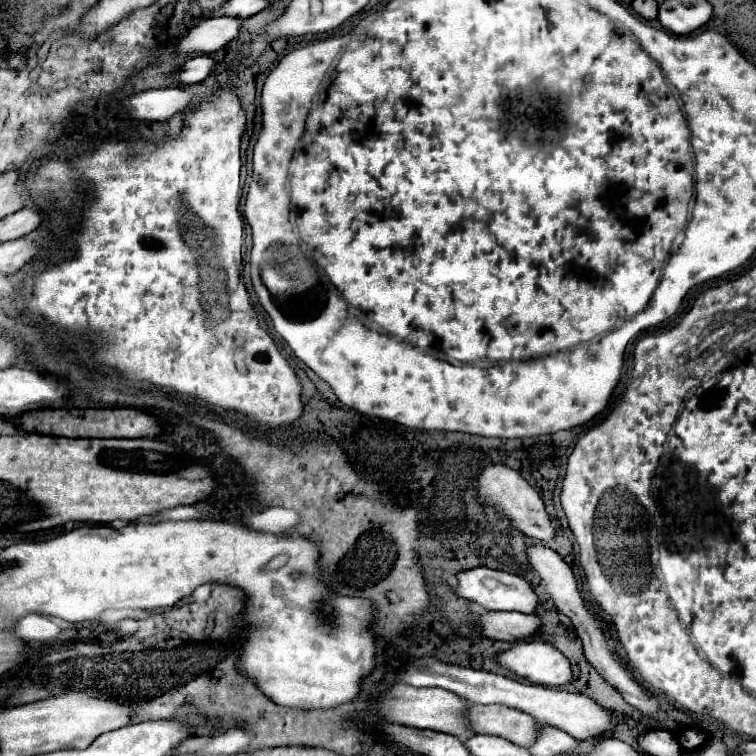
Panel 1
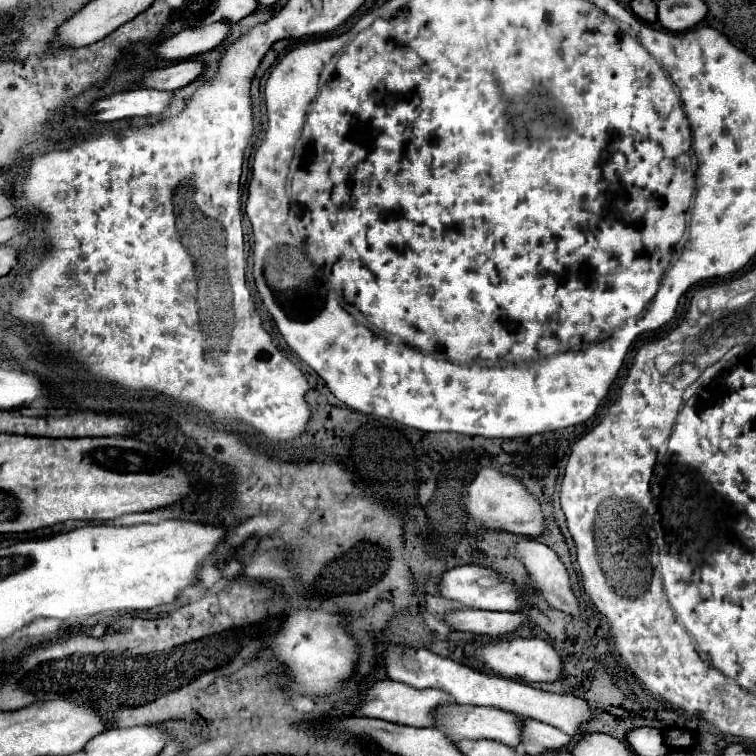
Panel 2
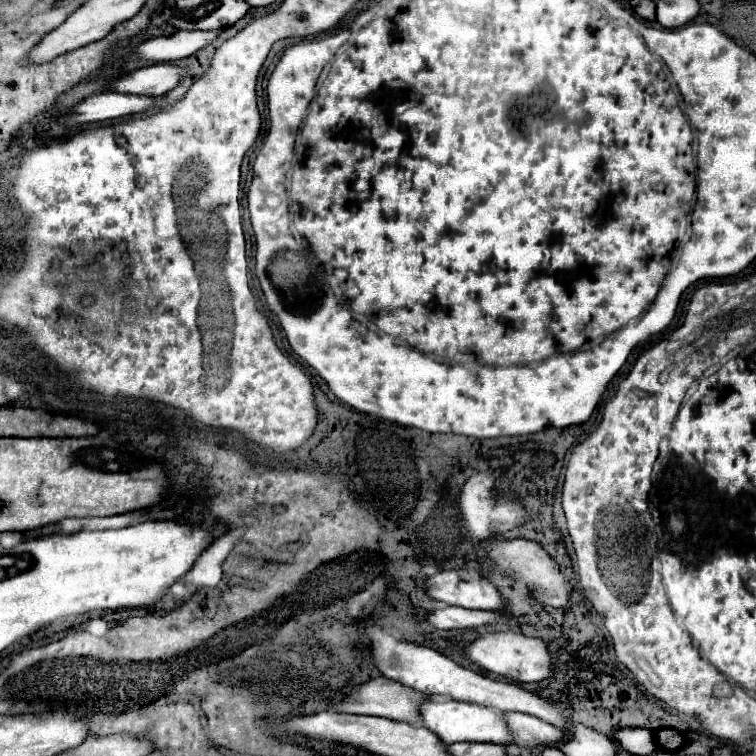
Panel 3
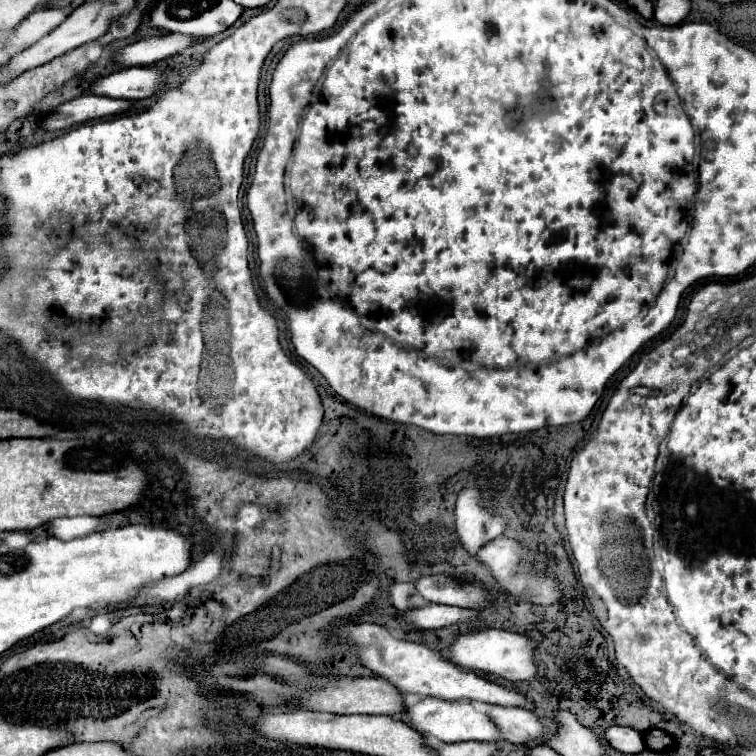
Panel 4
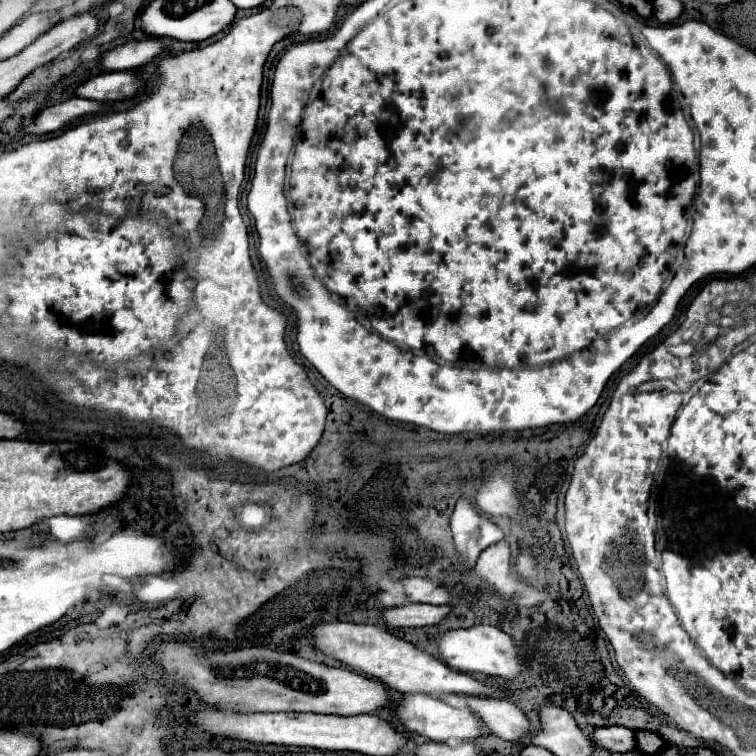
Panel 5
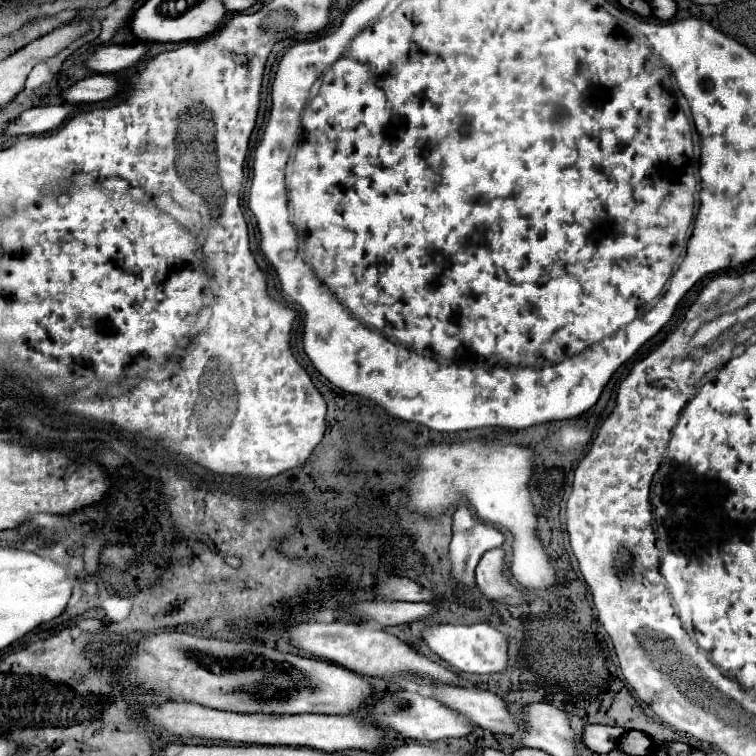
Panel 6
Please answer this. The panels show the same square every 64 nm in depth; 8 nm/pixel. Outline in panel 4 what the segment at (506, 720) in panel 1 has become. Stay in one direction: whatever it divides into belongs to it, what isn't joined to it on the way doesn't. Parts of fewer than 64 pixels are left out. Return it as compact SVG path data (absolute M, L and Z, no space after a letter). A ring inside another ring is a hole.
M422 698L416 704L412 704L408 710L410 724L424 736L432 740L442 742L464 742L464 740L480 740L480 742L496 742L502 740L502 734L496 726L492 726L492 720L474 704L470 702L448 702L440 698Z

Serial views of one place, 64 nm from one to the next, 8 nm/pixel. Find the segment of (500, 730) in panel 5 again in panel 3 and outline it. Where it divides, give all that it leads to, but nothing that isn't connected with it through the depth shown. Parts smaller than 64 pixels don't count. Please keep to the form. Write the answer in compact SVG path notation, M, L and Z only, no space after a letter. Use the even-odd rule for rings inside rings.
M502 712L508 732L512 734L512 742L518 746L556 746L566 738L562 730L556 726L530 716L530 714L520 714L520 712Z

